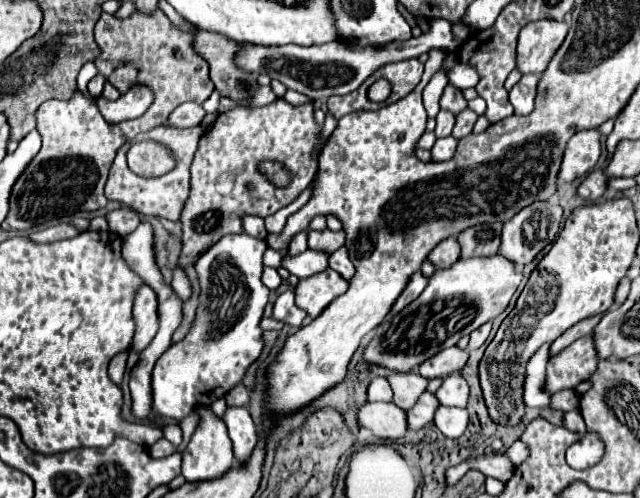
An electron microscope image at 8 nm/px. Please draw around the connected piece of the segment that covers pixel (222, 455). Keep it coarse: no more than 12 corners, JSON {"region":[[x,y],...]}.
{"region":[[211,407],[183,449],[187,481],[235,465],[225,423]]}

